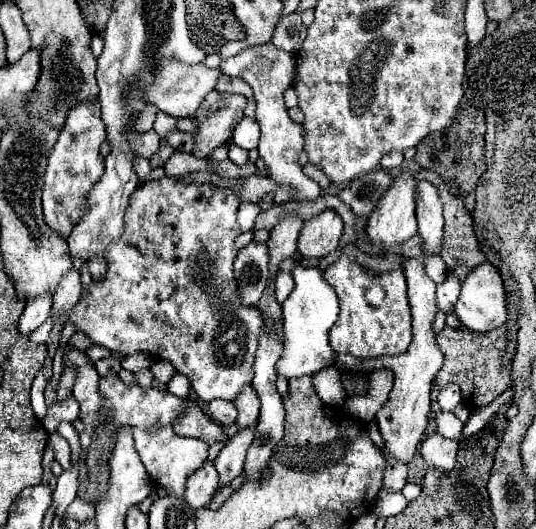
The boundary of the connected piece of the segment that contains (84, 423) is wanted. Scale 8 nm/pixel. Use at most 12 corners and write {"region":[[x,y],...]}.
{"region":[[64,345],[62,367],[74,367],[80,413],[72,425],[88,453],[104,397],[92,359]]}

